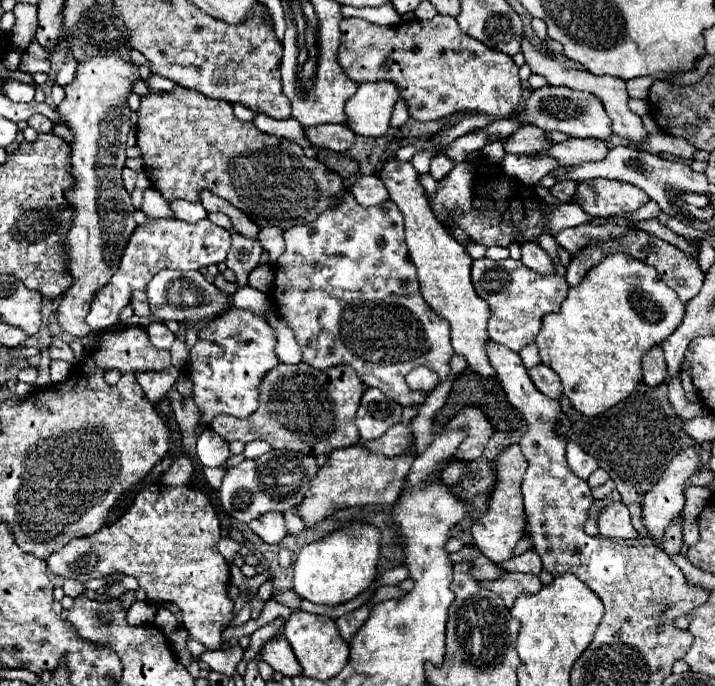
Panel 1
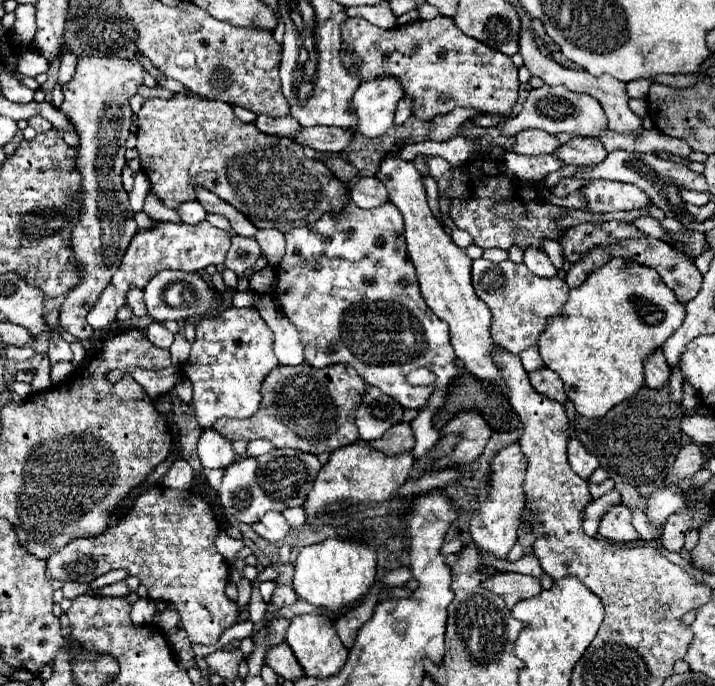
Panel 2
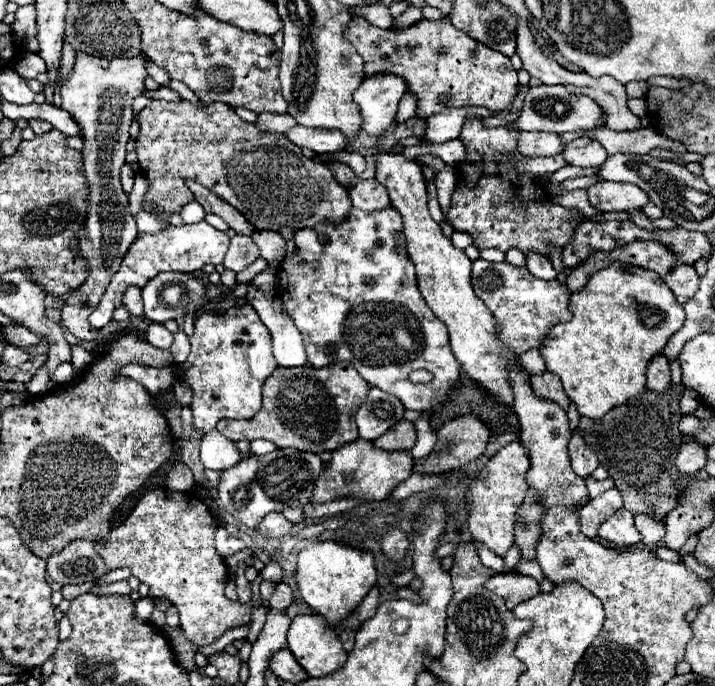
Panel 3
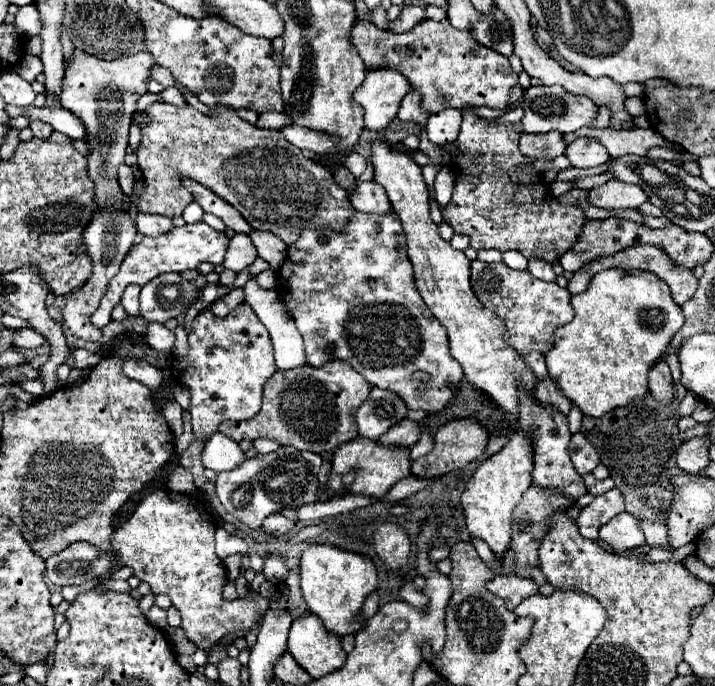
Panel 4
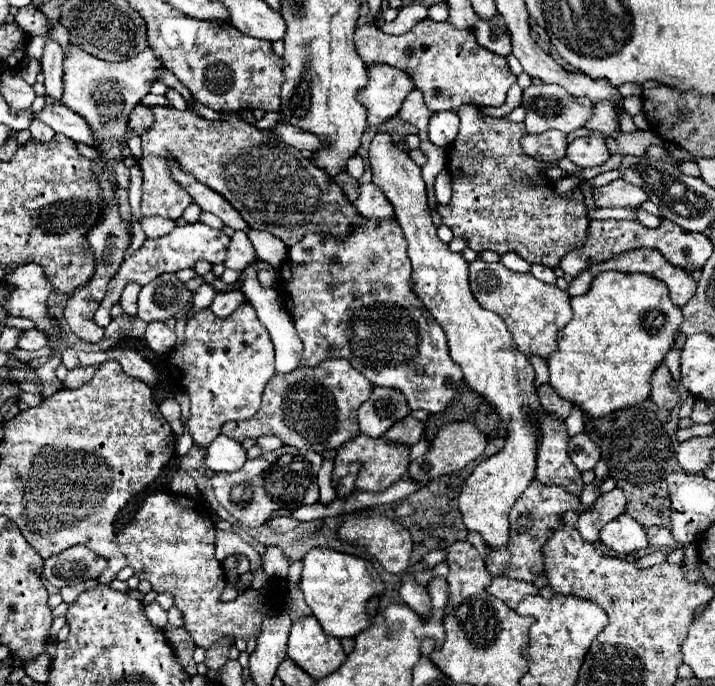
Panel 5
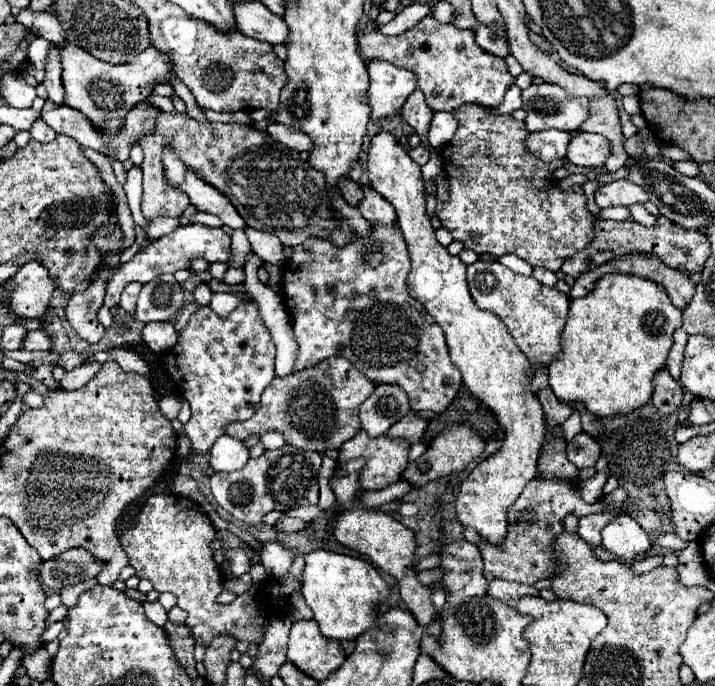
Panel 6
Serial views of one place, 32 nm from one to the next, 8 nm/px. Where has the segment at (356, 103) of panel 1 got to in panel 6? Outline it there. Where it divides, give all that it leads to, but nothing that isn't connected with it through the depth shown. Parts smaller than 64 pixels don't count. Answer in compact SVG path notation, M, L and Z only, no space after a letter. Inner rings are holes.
M382 60L370 62L368 74L370 74L370 88L366 92L366 100L370 106L372 122L396 114L406 102L406 98L416 90L416 76L388 62Z

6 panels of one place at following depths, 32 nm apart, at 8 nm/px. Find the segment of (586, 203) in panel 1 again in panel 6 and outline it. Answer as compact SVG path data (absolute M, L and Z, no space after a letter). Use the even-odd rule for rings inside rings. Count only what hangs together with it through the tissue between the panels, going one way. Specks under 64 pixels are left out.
M616 180L606 186L600 186L594 192L594 198L600 208L632 206L632 204L644 204L648 200L648 192L628 180Z

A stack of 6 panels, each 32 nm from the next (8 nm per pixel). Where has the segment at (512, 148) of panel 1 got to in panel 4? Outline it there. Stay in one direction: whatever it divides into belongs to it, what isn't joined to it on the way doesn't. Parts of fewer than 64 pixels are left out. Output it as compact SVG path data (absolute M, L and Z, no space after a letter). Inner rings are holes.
M522 132L520 136L520 152L530 158L556 158L564 154L566 144L560 132L546 132L546 134L528 134Z

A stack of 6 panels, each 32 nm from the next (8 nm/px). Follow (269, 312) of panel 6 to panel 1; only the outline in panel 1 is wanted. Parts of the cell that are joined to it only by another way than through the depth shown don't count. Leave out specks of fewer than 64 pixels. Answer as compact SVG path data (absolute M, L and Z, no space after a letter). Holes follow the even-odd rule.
M272 314L268 324L276 330L276 338L278 338L278 344L276 344L276 354L280 358L280 362L286 362L286 364L296 364L302 360L302 352L300 352L300 346L296 344L294 340L294 332L286 326L286 322L278 316L278 314Z

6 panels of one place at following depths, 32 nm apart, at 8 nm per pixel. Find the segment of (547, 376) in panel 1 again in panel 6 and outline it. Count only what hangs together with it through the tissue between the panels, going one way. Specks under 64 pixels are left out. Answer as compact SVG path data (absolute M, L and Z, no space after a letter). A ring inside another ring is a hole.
M550 386L538 390L538 400L540 400L542 408L544 408L544 416L546 416L546 422L548 422L550 426L554 426L554 424L562 424L562 422L572 414L570 404L558 400Z

